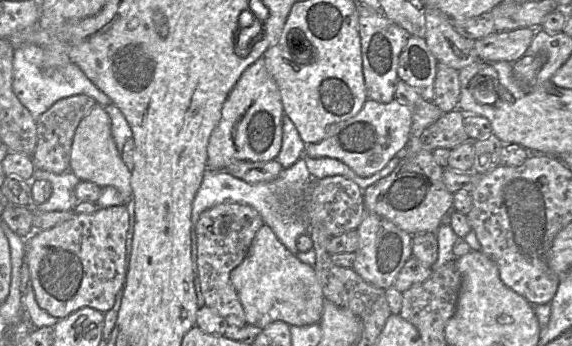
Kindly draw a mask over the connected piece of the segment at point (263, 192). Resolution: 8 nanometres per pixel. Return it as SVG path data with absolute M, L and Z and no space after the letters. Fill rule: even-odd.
M284 114L282 118L282 144L279 154L276 157L276 160L282 165L283 170L276 179L269 182L251 184L232 176L226 170L213 170L206 167L202 183L194 197L191 212L191 260L198 309L204 306L204 298L201 292L197 270L197 236L195 227L203 211L219 204L238 203L253 207L261 215L264 224L271 228L278 240L291 253L297 255L298 259L303 263L314 267L316 262L314 248L306 252L299 252L296 245L299 236L309 234L307 222L305 222L300 215L293 215L283 211L281 208L282 198L301 199L305 191L305 185L310 181L310 173L302 158L305 147L306 144L302 141L295 125L290 118Z

